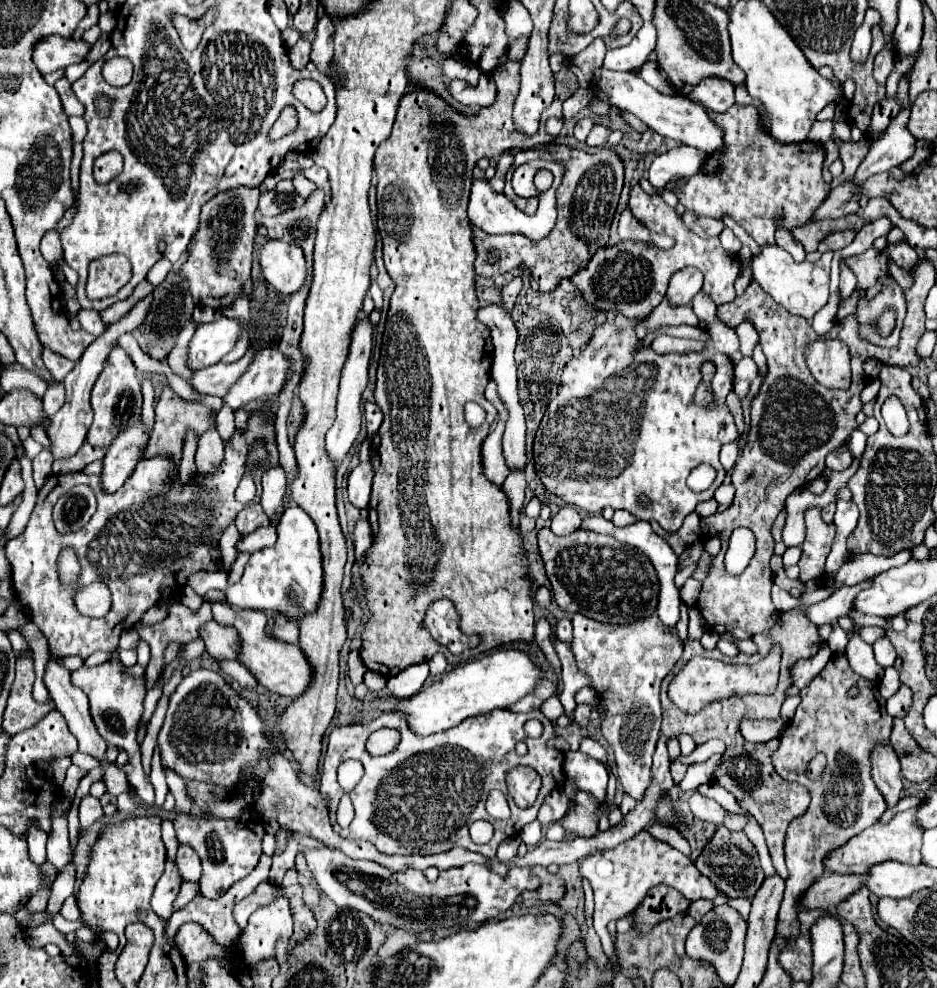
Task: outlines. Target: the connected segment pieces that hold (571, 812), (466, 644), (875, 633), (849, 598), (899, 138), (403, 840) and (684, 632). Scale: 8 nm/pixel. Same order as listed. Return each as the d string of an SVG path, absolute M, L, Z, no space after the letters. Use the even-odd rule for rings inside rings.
M578 790L572 798L572 806L568 808L568 814L562 818L562 826L566 830L564 840L574 840L576 836L594 836L598 832L598 800Z
M446 598L432 602L426 610L422 626L439 644L448 645L452 654L462 654L464 650L478 646L478 636L462 636L462 632L458 632L458 614L454 612L454 604Z
M866 626L860 630L860 638L868 644L874 644L878 638L882 638L886 632L882 628L876 628L876 626Z
M864 580L855 586L843 586L829 598L806 609L807 617L815 624L829 624L838 621L852 609L852 603L859 591L870 587L872 580Z
M904 108L888 126L886 134L880 140L874 140L870 144L870 152L860 164L854 182L862 182L874 174L888 172L896 166L900 166L904 160L912 158L916 140L906 132L906 120L908 120L910 108Z
M494 710L482 716L464 720L462 724L450 730L436 732L430 736L414 736L406 728L406 722L402 720L402 716L382 714L380 718L374 718L372 722L338 726L330 732L318 788L320 788L320 794L328 800L330 822L334 830L338 832L336 806L344 790L340 788L336 780L336 770L340 762L348 758L356 758L364 766L364 776L358 782L358 786L350 792L350 800L354 804L356 816L344 832L348 832L352 838L368 840L384 854L412 854L412 848L414 852L436 854L436 852L450 850L452 846L462 846L492 858L496 856L496 848L502 840L516 836L524 824L536 820L538 804L542 804L542 796L546 796L550 788L564 784L562 752L550 750L546 746L546 740L552 734L554 734L554 726L552 722L546 720L546 716L540 710L532 710L530 716L516 714L516 712L514 716L510 716L510 710ZM532 718L540 720L544 726L544 732L540 738L530 738L524 732L524 724ZM380 728L398 730L400 742L396 750L384 756L370 756L364 744L368 736ZM518 742L524 742L528 746L526 756L516 754ZM514 766L534 768L542 778L542 788L538 792L536 802L530 808L518 808L514 800L508 796L512 816L508 820L496 820L484 808L486 794L492 788L506 790L506 772ZM476 820L488 820L494 826L492 840L482 846L474 844L468 834L470 824Z
M682 604L682 614L680 614L680 620L678 620L678 624L676 624L676 632L678 632L680 642L686 642L686 638L688 638L688 612L686 612L684 604Z

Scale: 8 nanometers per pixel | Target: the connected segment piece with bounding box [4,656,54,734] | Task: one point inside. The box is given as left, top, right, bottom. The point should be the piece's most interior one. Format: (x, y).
(23, 711)

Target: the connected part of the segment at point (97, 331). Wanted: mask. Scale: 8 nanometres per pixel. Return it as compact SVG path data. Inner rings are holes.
M81 309L76 317L80 322L81 329L95 336L100 336L106 330L106 326L102 322L100 314L97 311Z

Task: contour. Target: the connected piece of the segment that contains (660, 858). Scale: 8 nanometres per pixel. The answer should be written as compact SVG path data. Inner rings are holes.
M646 830L638 832L634 838L618 844L616 848L586 856L580 864L580 876L586 878L594 890L593 927L606 956L616 956L610 934L604 933L608 922L616 918L630 918L636 912L636 908L642 904L652 886L664 884L676 888L690 902L702 898L714 900L720 894L718 888L698 872L698 868L690 862L690 858L686 858L682 852L674 850L672 846L652 838Z

